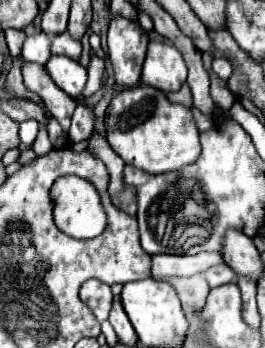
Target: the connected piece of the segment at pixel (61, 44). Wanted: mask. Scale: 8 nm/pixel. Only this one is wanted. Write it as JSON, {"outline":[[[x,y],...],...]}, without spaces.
{"outline":[[[59,33],[51,37],[51,53],[53,55],[67,55],[71,59],[77,59],[81,55],[81,43],[73,41],[69,33]]]}

